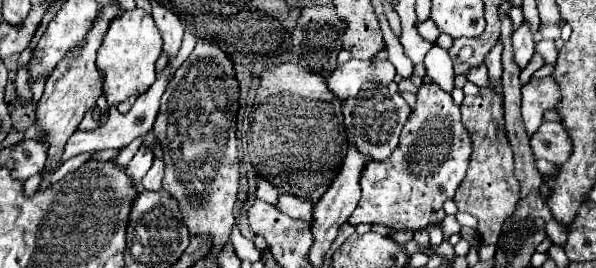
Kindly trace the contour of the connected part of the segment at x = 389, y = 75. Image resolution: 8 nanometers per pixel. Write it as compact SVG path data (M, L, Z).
M351 59L345 65L339 65L333 75L327 79L329 89L345 101L353 97L361 89L363 83L377 83L377 85L389 85L395 79L395 67L389 59L383 61L359 61Z

